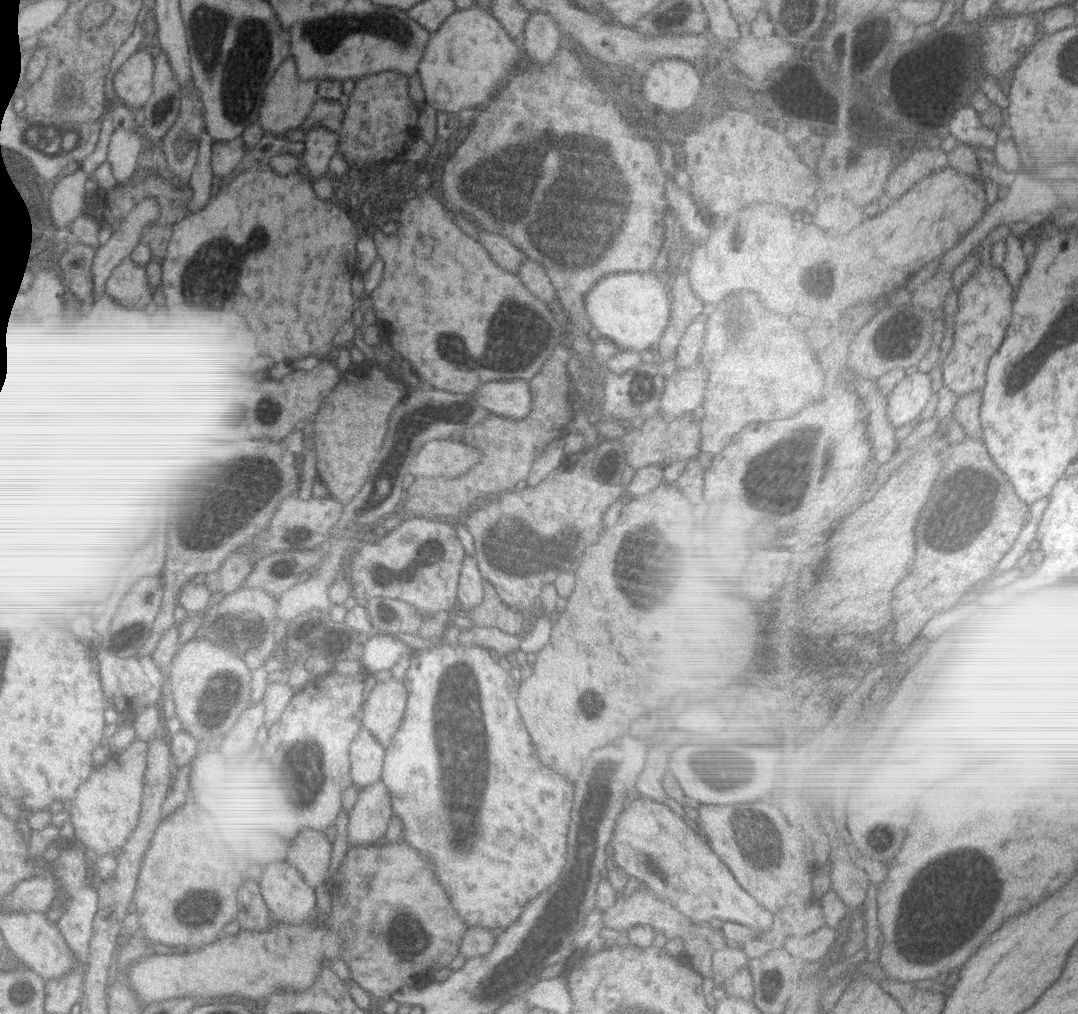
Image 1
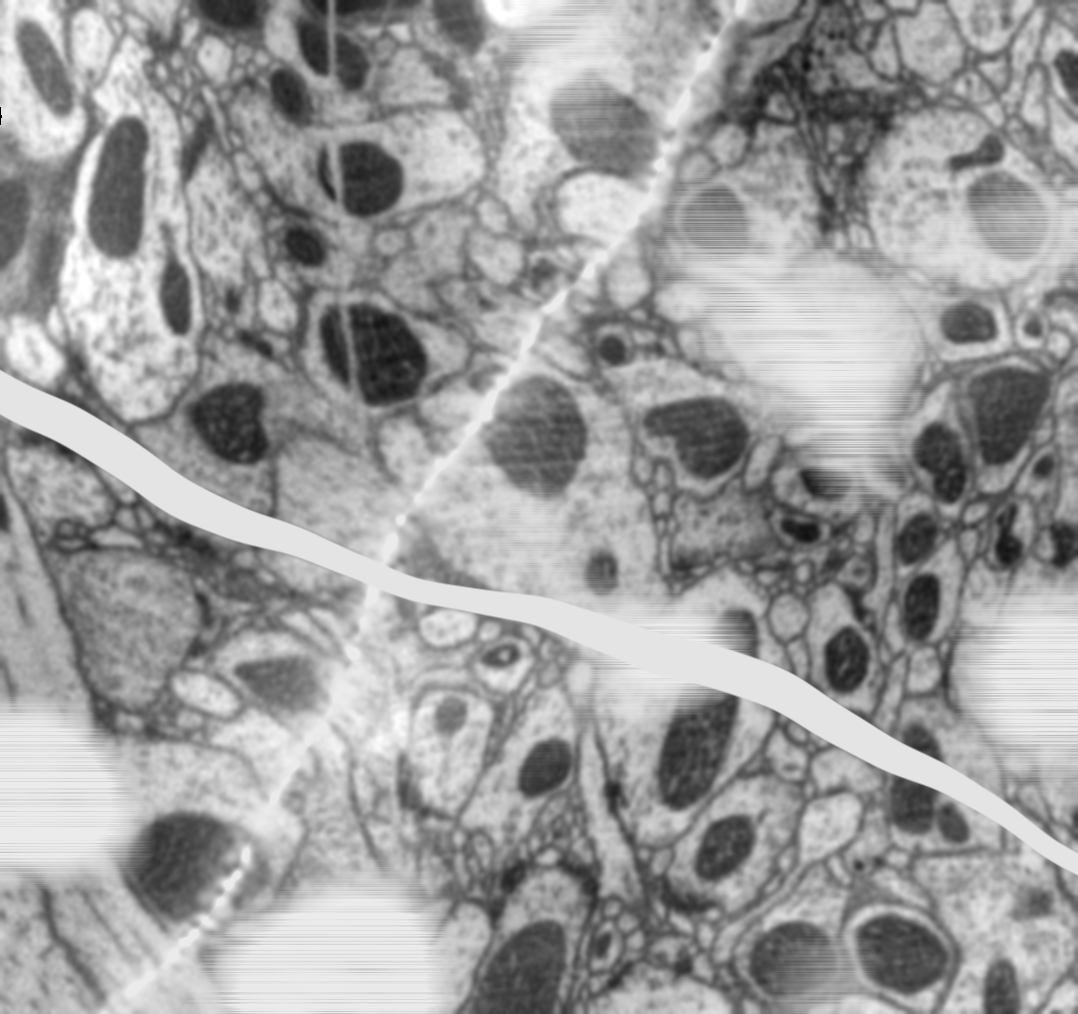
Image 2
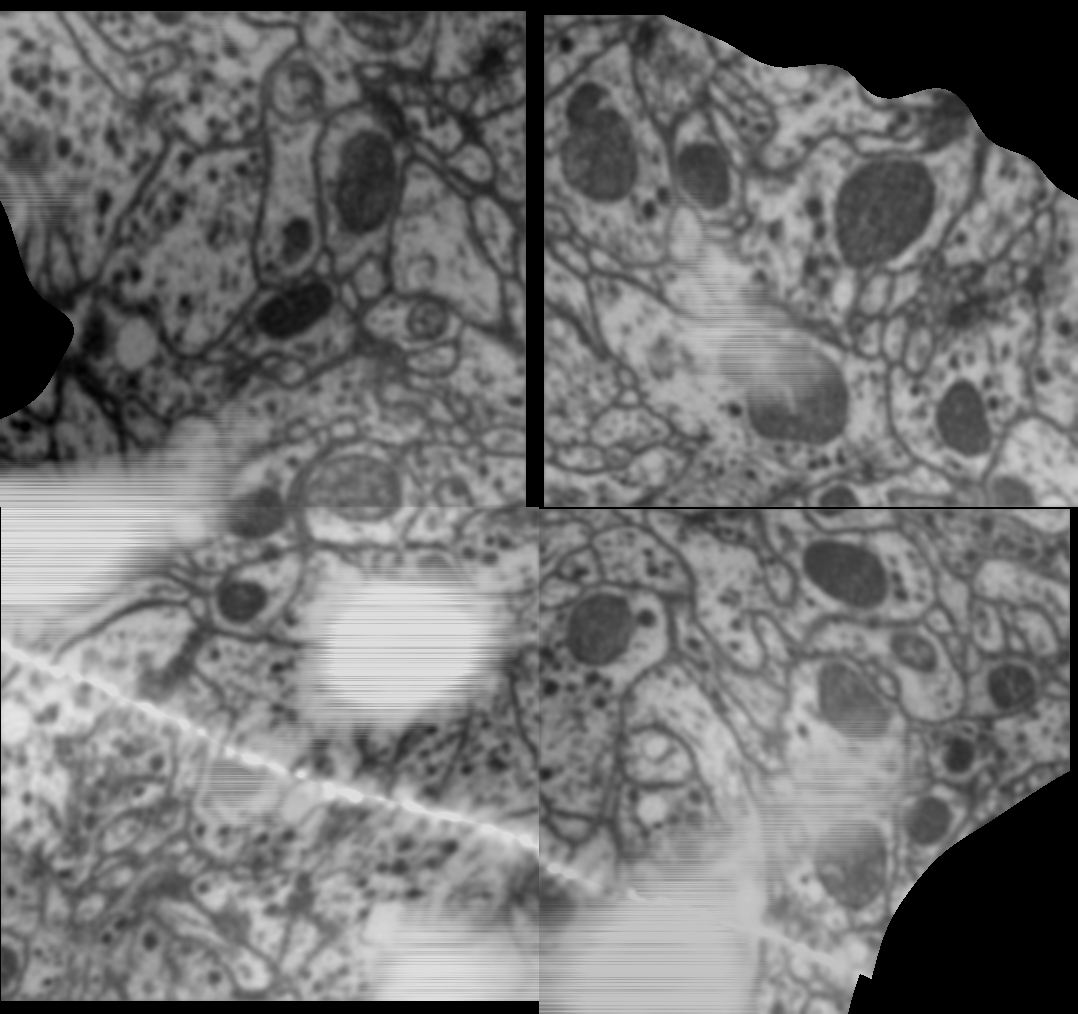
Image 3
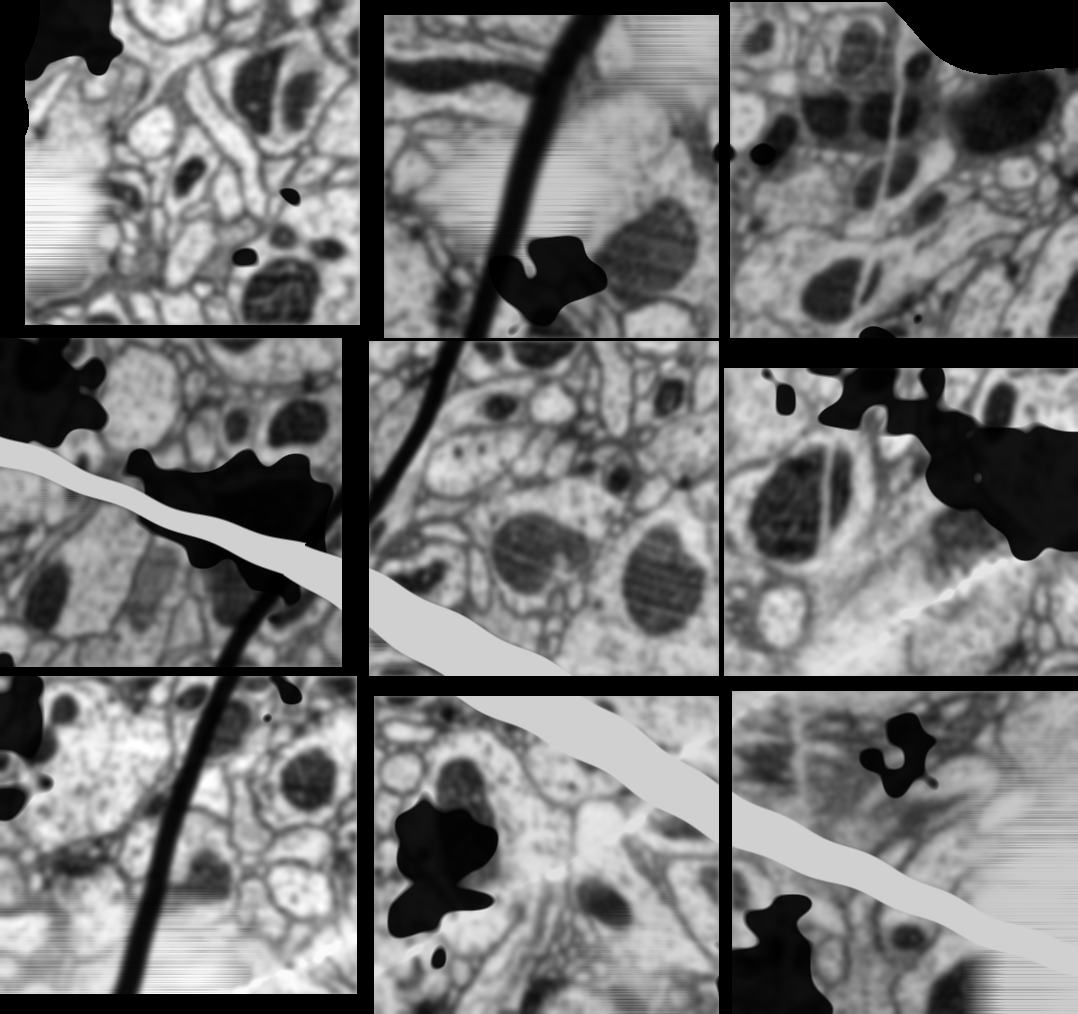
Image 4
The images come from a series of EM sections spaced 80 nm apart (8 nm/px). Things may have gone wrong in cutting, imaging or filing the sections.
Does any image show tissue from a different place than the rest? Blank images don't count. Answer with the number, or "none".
3

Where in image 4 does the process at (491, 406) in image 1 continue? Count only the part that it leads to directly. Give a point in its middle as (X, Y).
(548, 406)

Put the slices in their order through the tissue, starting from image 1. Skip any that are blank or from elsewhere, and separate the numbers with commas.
1, 4, 2

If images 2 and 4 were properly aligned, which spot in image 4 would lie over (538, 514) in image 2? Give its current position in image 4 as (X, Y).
(654, 655)

